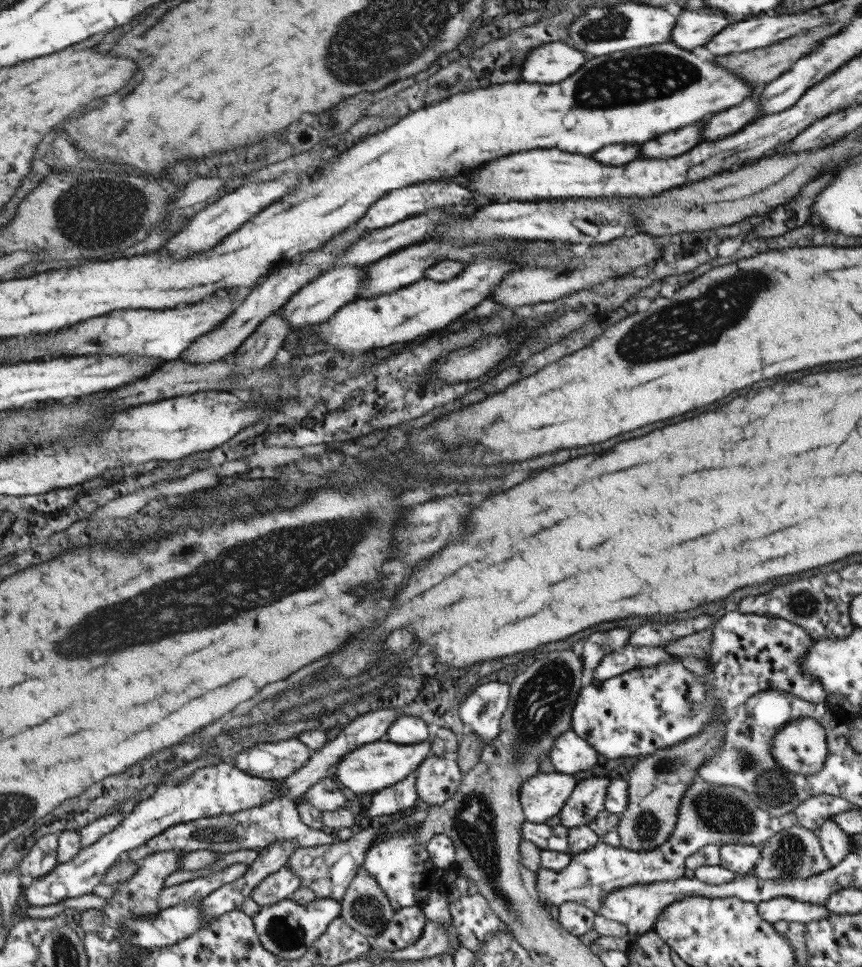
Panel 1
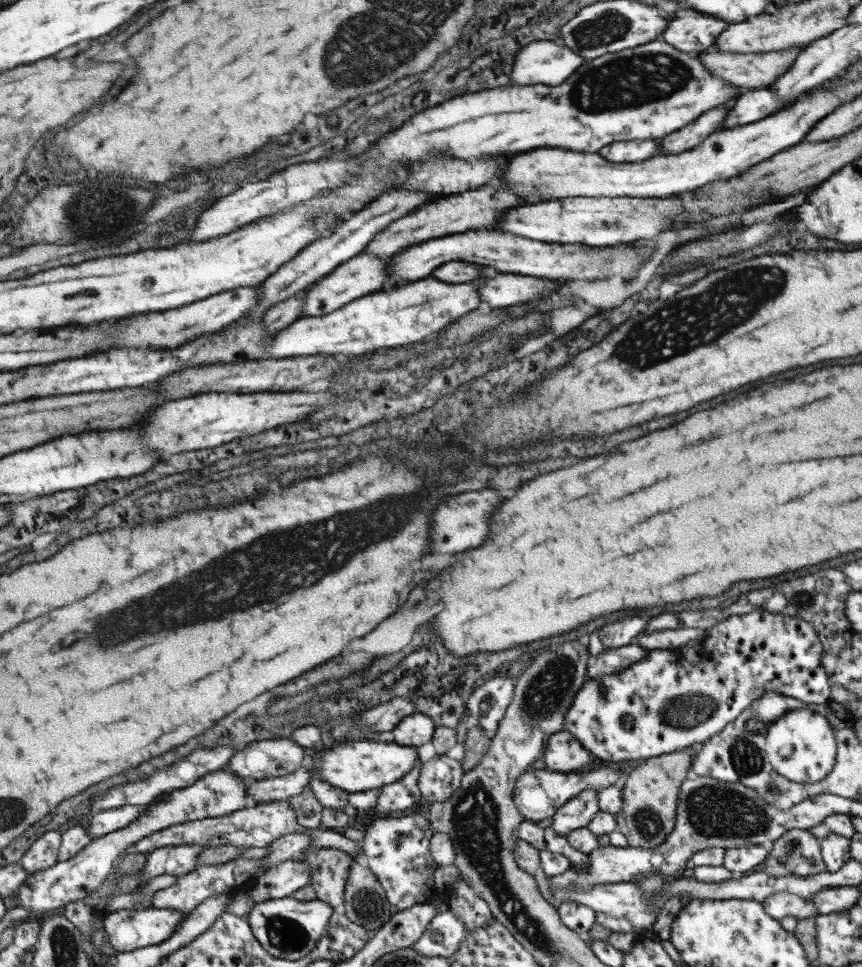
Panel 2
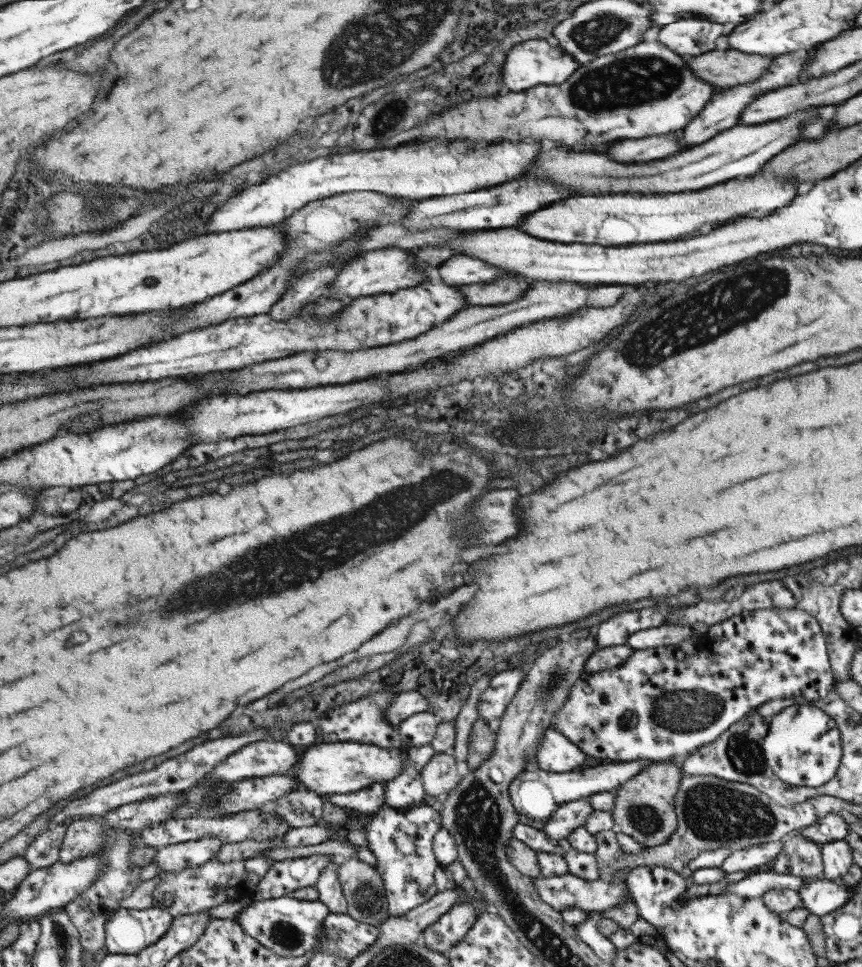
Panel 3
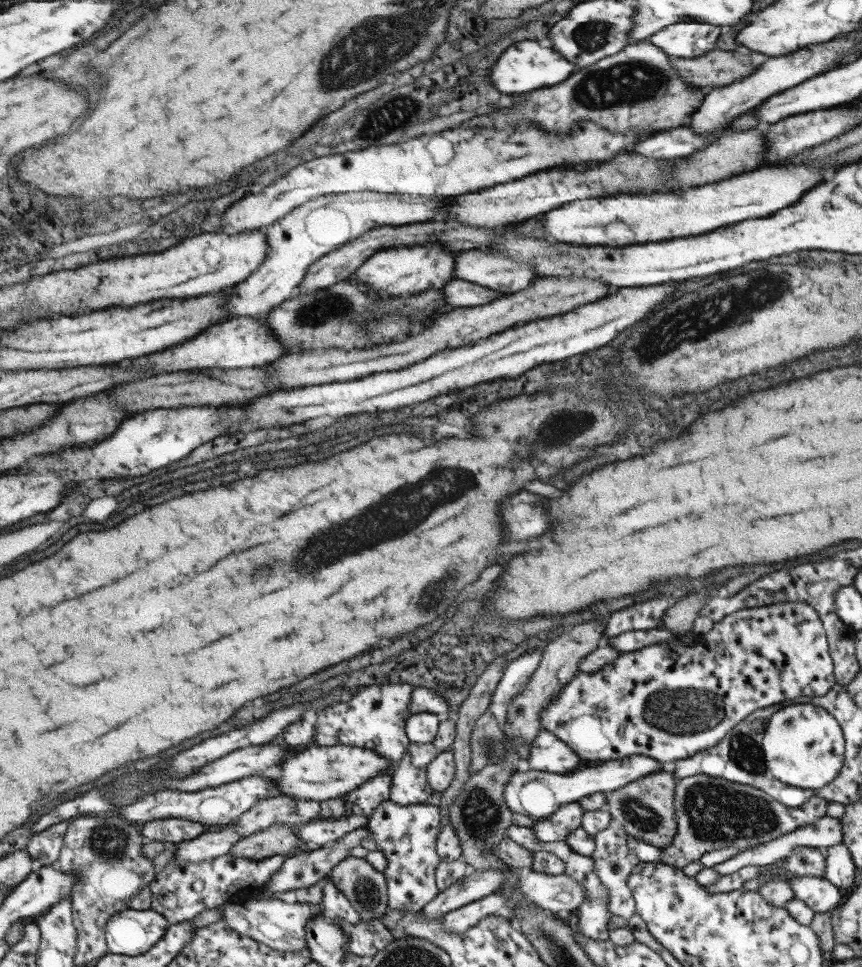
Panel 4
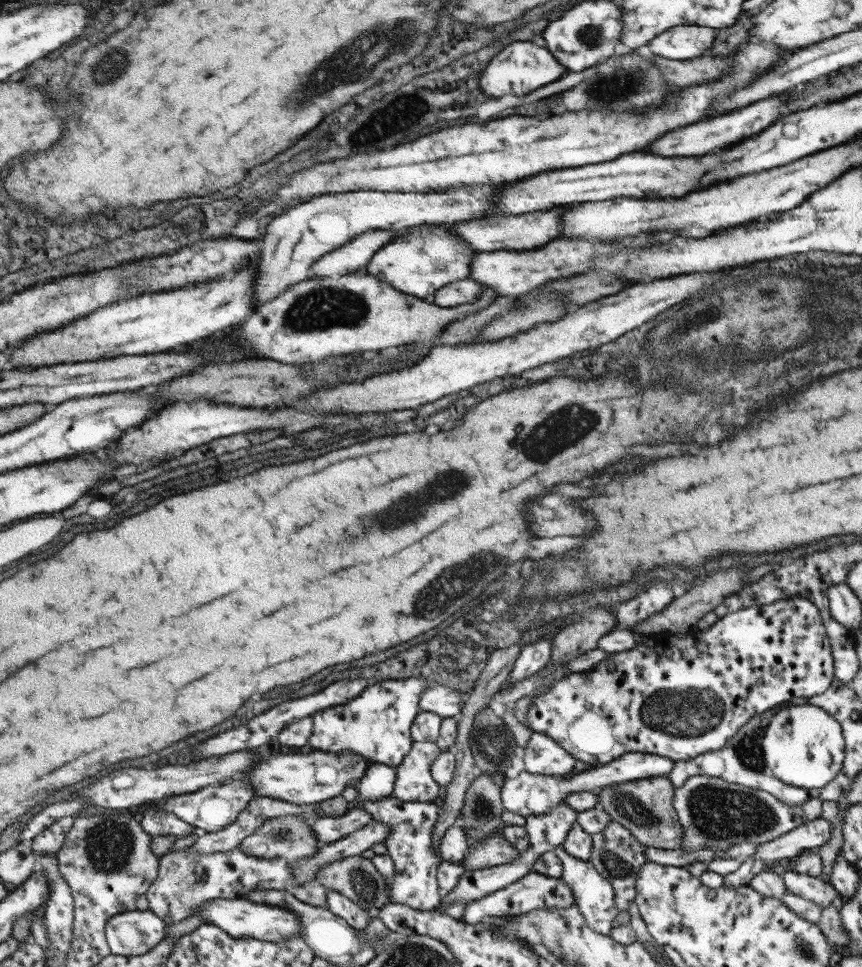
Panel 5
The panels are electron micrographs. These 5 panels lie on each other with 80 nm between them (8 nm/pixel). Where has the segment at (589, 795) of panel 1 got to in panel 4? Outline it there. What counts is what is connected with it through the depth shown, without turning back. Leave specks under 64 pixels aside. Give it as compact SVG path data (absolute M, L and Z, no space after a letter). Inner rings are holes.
M576 802L562 804L549 816L535 819L531 830L539 842L551 847L557 841L564 841L572 830L580 826L583 813Z

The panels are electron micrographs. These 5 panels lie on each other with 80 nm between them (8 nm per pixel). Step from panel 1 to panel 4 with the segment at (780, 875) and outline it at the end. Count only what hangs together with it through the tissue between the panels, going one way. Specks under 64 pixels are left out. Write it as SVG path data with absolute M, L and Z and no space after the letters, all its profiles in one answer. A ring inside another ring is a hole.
M808 846L795 847L774 869L792 876L822 877L824 873L824 856L820 849Z

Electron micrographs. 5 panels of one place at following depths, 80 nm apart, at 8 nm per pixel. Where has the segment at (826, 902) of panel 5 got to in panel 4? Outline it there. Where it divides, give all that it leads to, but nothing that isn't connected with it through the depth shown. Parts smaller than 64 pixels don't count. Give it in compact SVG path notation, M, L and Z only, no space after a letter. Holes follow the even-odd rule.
M792 876L787 880L794 898L804 902L813 912L827 912L841 902L841 892L823 877Z

